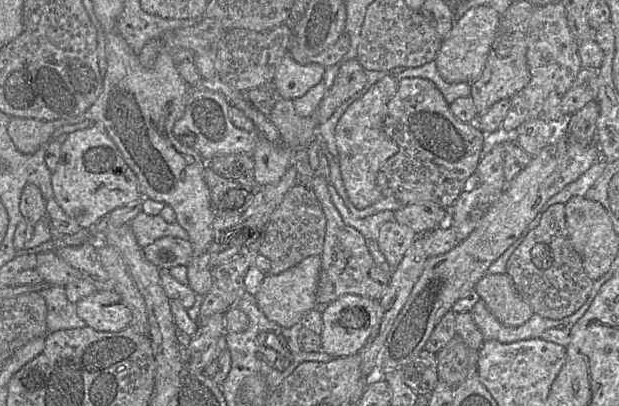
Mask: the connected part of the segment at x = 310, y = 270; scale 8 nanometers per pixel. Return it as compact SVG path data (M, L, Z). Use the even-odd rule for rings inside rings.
M320 255L307 257L297 265L278 275L266 275L258 292L254 295L266 318L278 325L289 328L299 324L302 316L315 309L316 289L321 269Z

